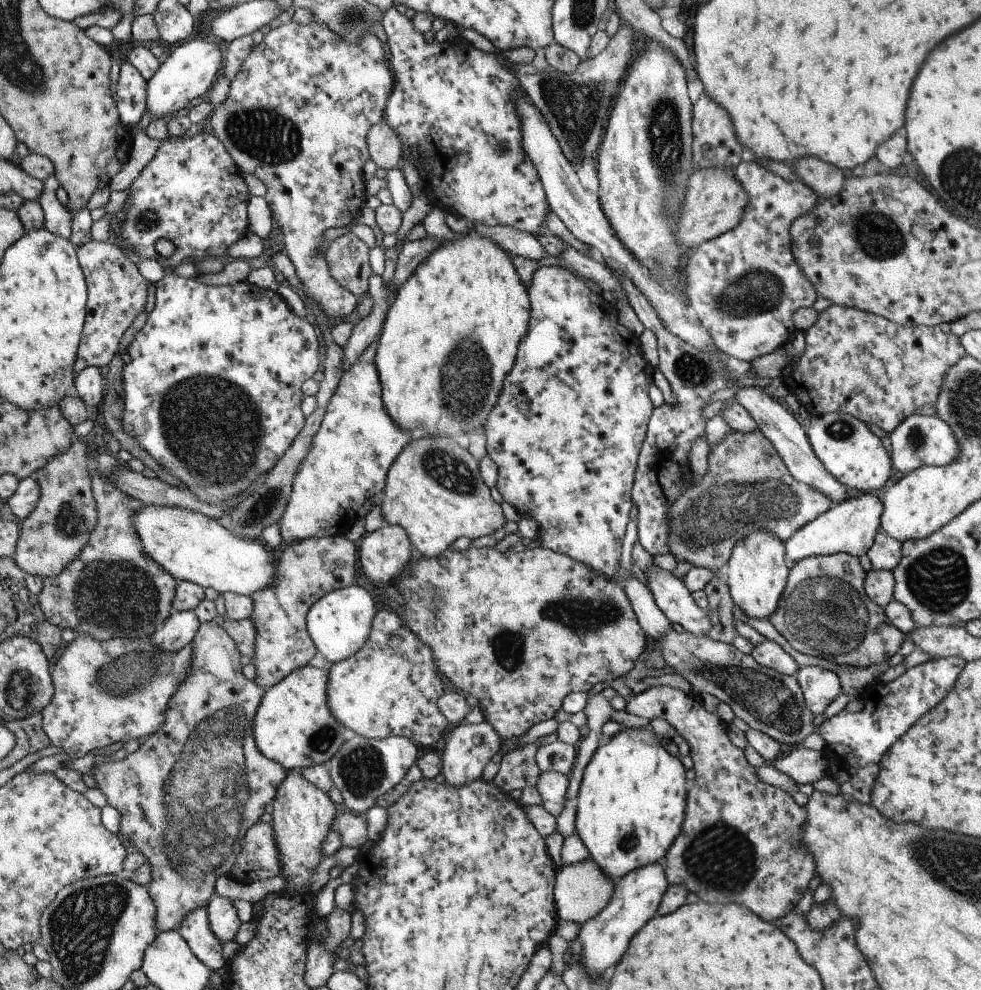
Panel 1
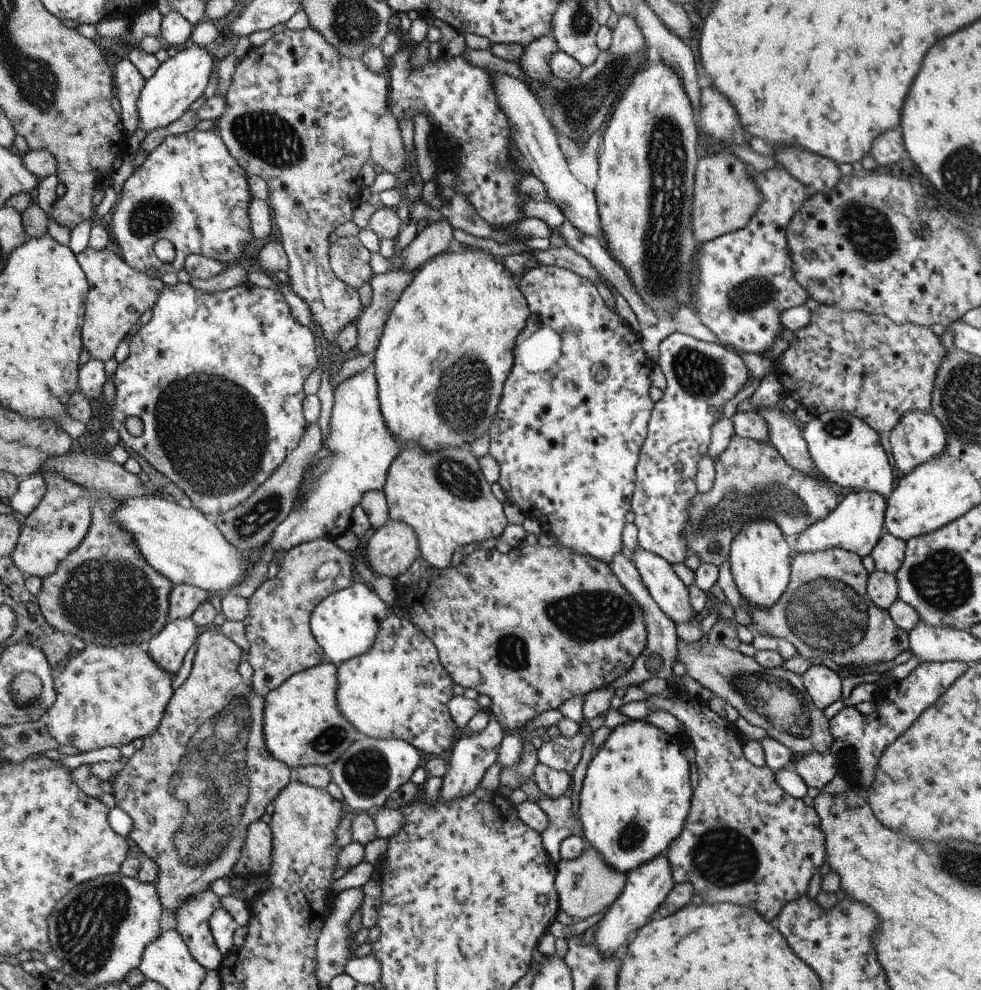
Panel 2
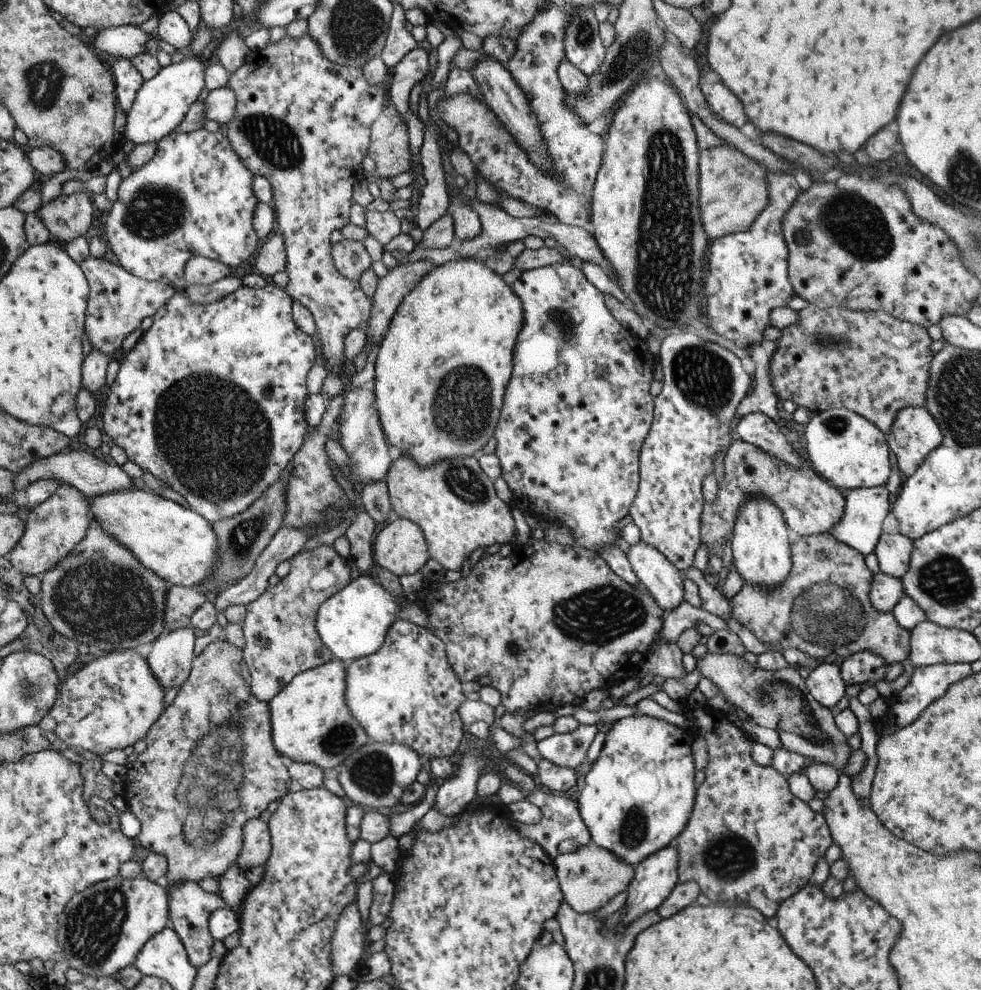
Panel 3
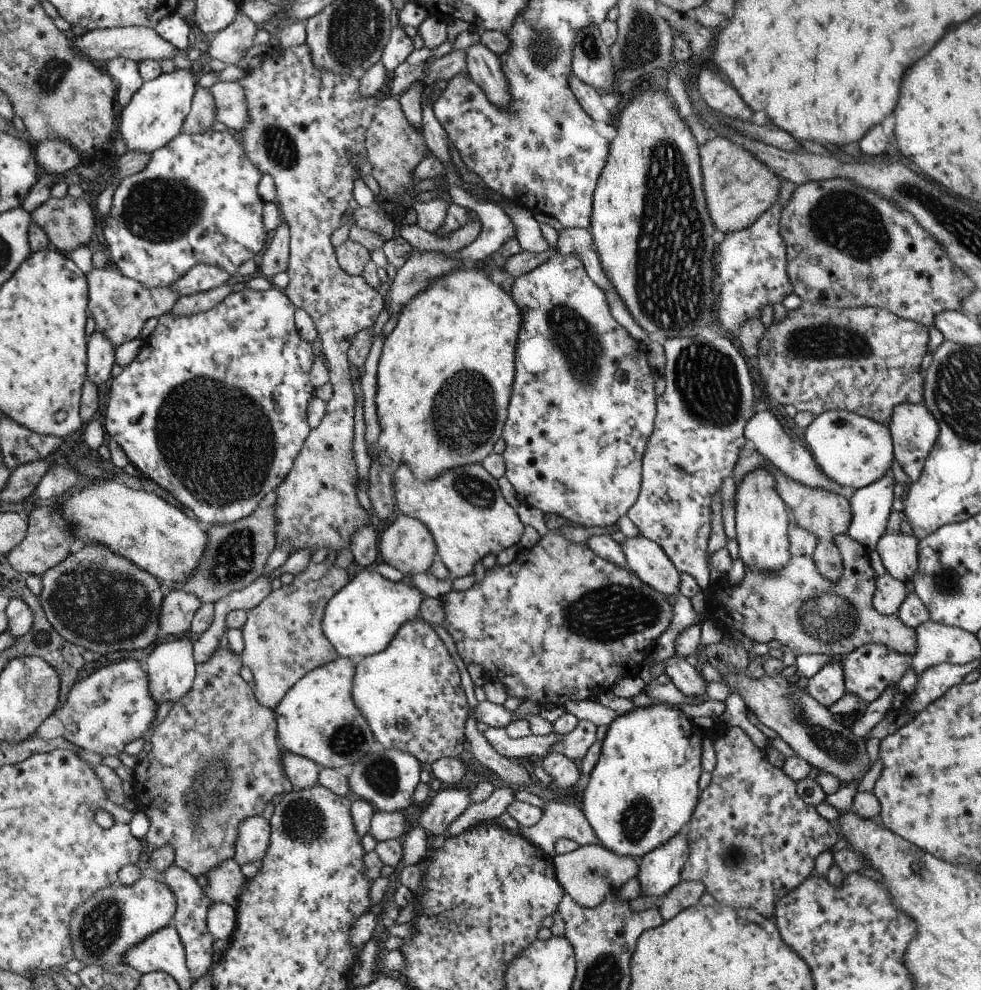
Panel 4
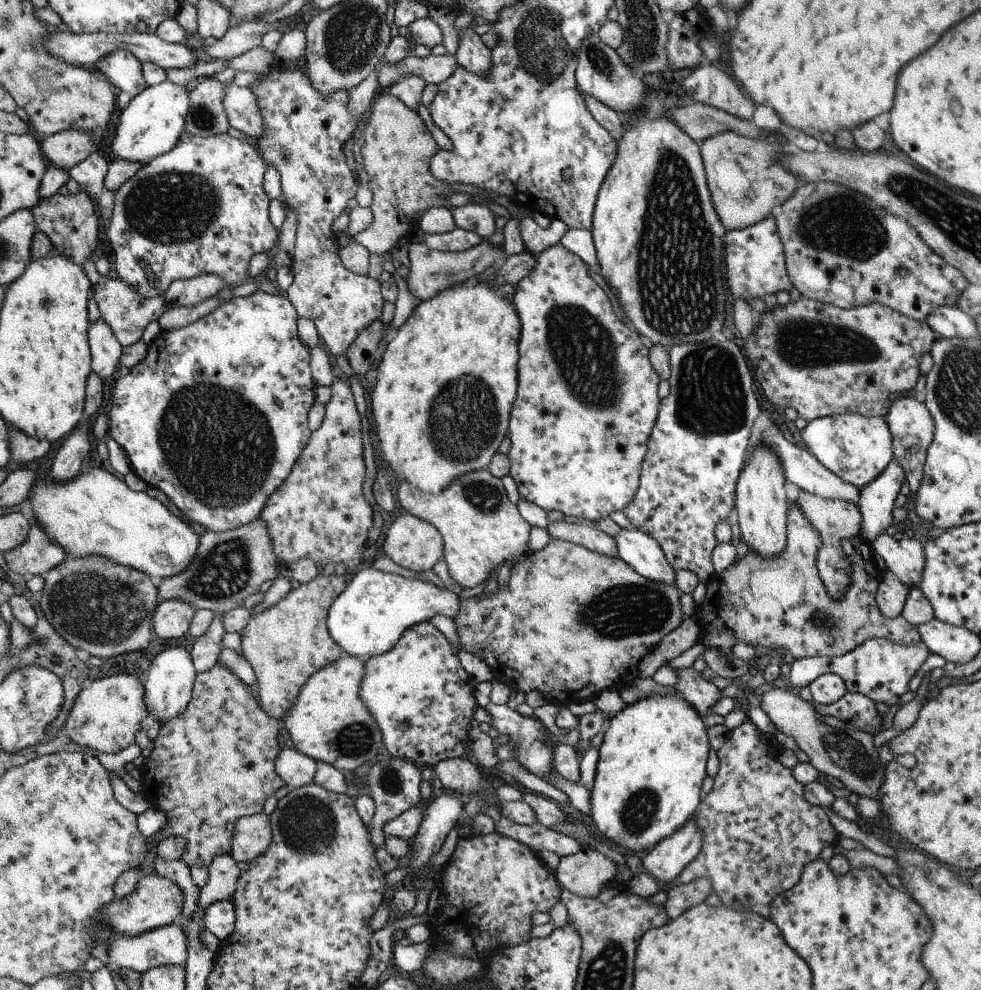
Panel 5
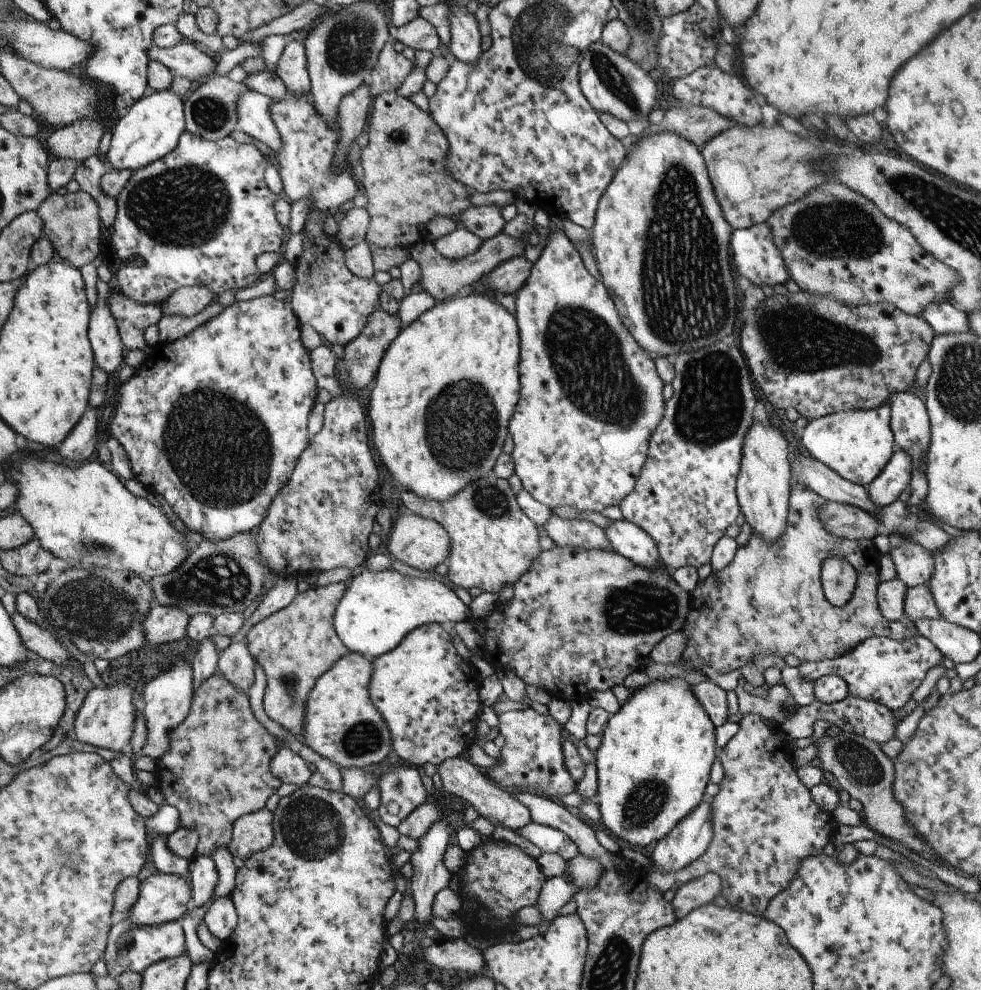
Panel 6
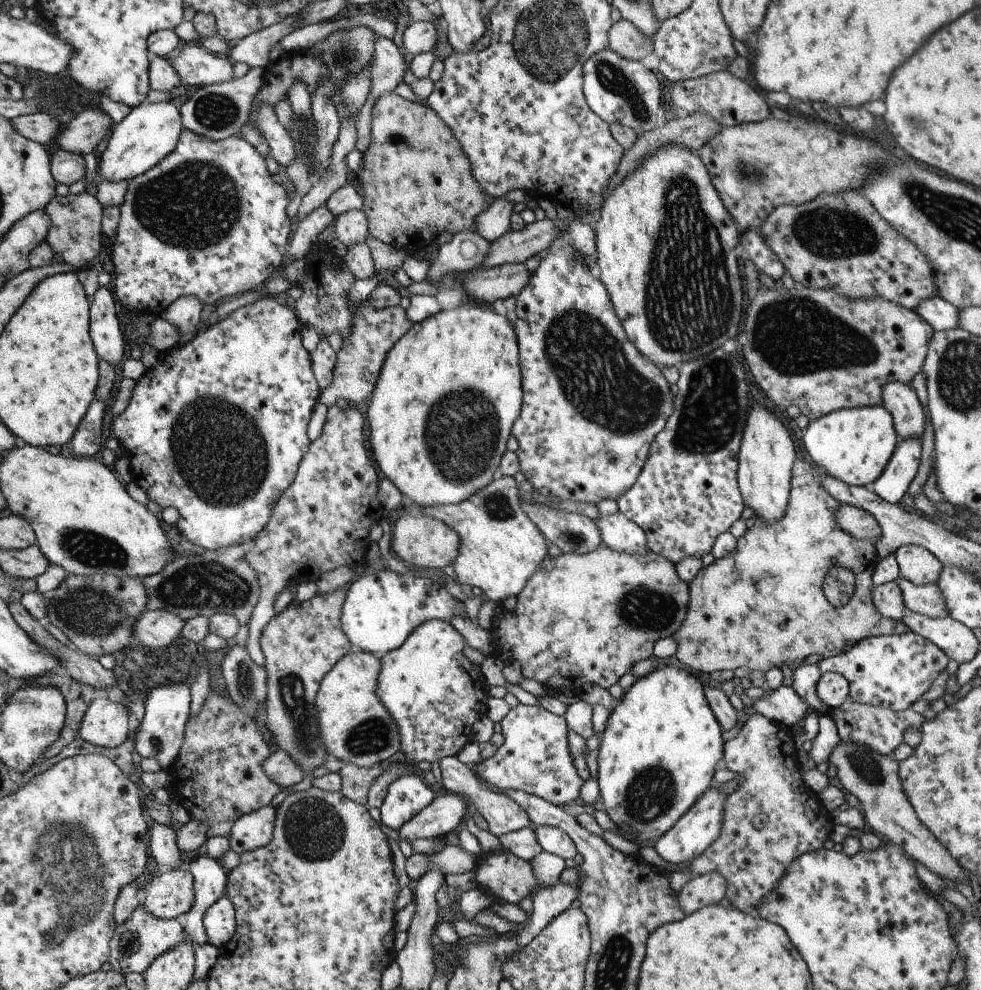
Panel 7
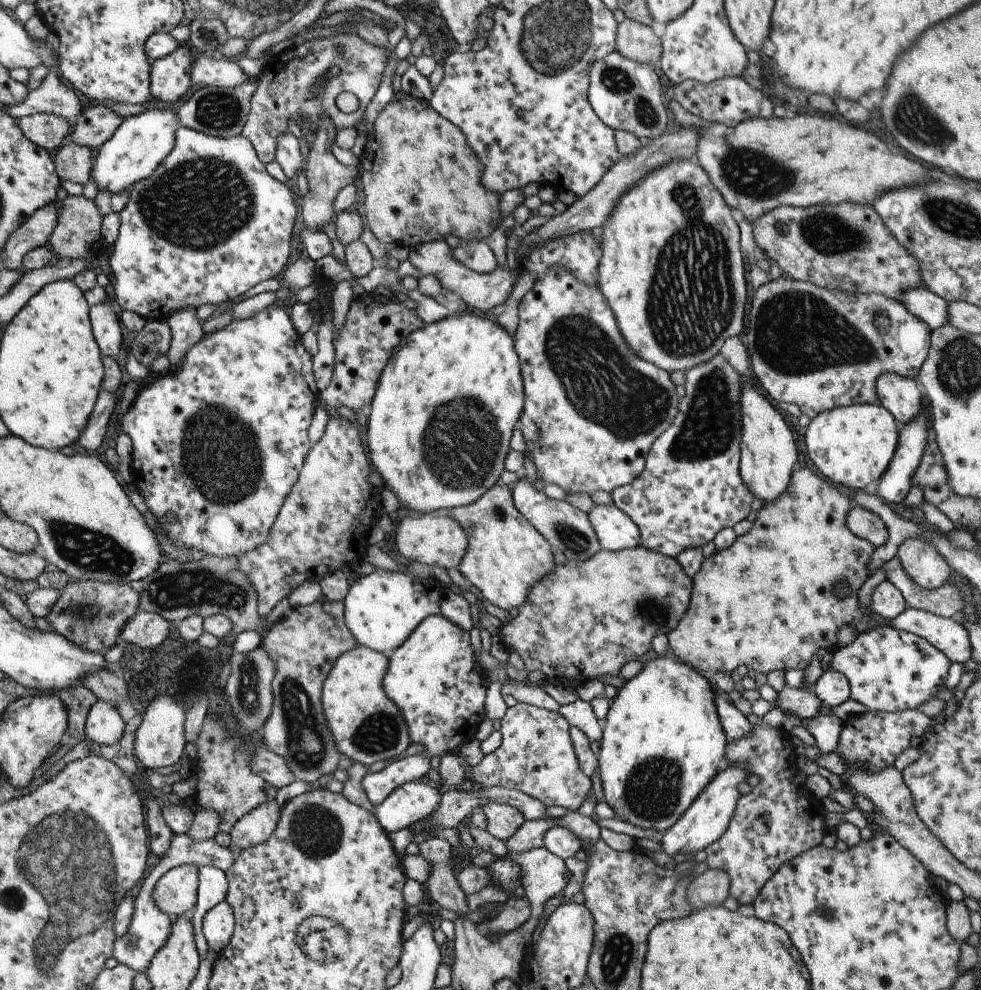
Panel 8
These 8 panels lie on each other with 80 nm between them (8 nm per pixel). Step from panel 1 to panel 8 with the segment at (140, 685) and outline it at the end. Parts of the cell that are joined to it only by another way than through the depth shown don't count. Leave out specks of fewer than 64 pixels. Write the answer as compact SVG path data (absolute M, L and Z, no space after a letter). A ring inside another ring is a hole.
M97 700L88 711L85 734L101 745L113 745L121 740L125 723L112 703Z

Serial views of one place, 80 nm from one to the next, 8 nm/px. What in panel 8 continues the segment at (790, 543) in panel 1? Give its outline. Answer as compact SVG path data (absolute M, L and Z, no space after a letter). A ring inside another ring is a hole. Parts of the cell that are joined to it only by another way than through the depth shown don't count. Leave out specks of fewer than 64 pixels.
M927 410L900 427L896 452L886 472L879 478L878 496L888 502L902 502L911 489L910 478L918 468L927 442L931 422Z

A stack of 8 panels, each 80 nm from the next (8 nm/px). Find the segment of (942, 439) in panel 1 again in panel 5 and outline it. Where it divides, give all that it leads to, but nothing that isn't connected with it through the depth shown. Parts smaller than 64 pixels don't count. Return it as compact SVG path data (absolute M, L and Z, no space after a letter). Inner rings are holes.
M903 396L892 402L885 419L893 436L895 459L902 465L906 480L910 485L911 496L914 496L923 481L927 448L933 441L935 431L933 418L928 407L923 402L919 402L914 396Z

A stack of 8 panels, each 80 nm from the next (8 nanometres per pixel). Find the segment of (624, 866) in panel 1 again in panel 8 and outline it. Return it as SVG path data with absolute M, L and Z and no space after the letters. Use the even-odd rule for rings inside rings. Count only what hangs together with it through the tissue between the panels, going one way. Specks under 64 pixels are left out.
M650 655L643 661L644 668L634 678L627 680L625 684L617 690L617 694L612 698L608 714L602 722L603 735L600 740L600 756L598 757L600 776L602 780L603 792L606 802L621 820L631 822L640 828L654 828L657 831L668 830L685 812L688 807L698 798L704 787L718 773L718 764L724 758L726 751L727 736L722 728L717 706L715 705L716 693L712 685L702 673L699 673L693 666L678 660L673 655Z

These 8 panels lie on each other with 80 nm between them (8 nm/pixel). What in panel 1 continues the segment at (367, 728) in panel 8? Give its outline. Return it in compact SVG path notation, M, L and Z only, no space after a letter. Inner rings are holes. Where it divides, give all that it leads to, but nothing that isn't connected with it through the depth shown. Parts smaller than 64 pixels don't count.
M306 665L293 670L288 677L283 678L277 685L265 691L264 700L257 709L254 720L254 736L257 746L269 759L281 763L290 772L301 770L312 765L323 765L332 760L333 756L344 748L348 739L354 738L356 733L347 729L330 710L328 703L329 671Z

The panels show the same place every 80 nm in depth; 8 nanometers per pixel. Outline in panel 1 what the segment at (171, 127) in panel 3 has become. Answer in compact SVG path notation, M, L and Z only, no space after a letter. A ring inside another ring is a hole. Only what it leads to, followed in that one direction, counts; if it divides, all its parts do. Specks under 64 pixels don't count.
M204 37L184 41L168 59L162 62L152 78L148 79L146 110L152 119L163 119L186 108L192 100L212 89L222 64L222 54L217 43L206 42Z

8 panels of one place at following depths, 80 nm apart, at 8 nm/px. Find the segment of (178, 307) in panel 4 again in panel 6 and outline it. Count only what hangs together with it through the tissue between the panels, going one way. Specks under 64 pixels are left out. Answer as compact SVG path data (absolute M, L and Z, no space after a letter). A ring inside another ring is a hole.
M216 300L212 301L200 314L193 317L180 317L179 315L163 316L158 321L160 343L174 342L187 334L190 334L202 323L207 323L211 318L222 312L222 305Z

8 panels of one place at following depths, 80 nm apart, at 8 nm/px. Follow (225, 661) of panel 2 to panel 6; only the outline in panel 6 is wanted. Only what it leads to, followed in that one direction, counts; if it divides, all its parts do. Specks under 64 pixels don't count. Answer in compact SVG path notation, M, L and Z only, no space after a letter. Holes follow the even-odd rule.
M216 673L206 682L203 682L199 689L195 690L189 716L185 718L182 726L177 727L171 733L171 750L164 757L157 760L157 782L152 786L164 794L168 805L174 805L180 811L181 827L197 830L199 841L196 855L210 855L216 847L228 846L229 842L233 840L233 825L236 824L237 818L265 808L266 800L280 788L281 779L277 779L269 769L272 759L276 756L277 752L276 736L268 733L266 728L256 719L256 716L254 716L250 709L248 694L238 691L235 686L230 684L230 681L226 677L220 673Z

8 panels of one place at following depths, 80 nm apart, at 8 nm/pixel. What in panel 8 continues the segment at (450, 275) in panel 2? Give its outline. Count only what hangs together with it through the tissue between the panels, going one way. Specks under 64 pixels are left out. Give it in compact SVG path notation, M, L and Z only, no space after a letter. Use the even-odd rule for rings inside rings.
M452 314L444 320L427 323L425 329L415 331L406 338L402 345L394 350L394 354L384 372L381 374L380 384L377 386L370 406L368 406L368 424L366 424L366 440L368 440L368 452L370 462L375 470L382 476L383 484L394 492L401 505L414 512L432 512L446 508L446 510L458 509L464 505L472 505L484 497L498 482L502 470L504 470L504 458L507 458L508 442L512 436L512 428L516 426L522 404L524 404L524 392L522 392L522 375L519 356L511 337L498 323L494 324L488 318L474 316L474 314Z

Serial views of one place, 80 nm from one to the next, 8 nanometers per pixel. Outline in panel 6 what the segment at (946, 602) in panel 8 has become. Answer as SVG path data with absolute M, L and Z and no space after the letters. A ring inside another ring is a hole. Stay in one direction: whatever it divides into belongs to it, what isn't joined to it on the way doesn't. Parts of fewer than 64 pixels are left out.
M928 583L907 587L904 608L906 616L914 622L918 619L939 619L941 617Z

